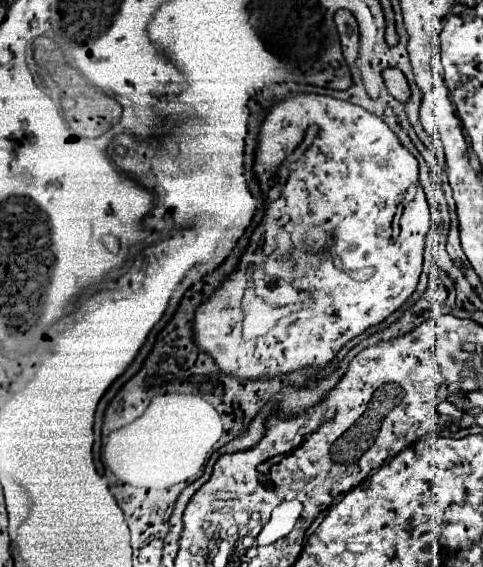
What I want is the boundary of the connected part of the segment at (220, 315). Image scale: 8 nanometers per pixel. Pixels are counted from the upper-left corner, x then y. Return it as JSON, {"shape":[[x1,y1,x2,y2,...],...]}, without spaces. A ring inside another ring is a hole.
{"shape":[[303,93,303,95,291,95,285,101,277,103,269,113,267,119,261,125,261,133,259,133,259,147,257,147,257,157,255,157,255,173,257,179,263,183,261,191,265,195,265,219,263,223,255,229,255,233,251,235,251,243,247,249,247,255,241,259,237,273,233,273,215,293,211,299,207,299,195,313,195,341,199,343,201,349,205,349,215,363,219,365,219,369,227,375,237,375,243,379,259,379,259,377,273,377,273,375,285,375,291,371,299,371,303,367,323,367,327,365,335,353,347,343,351,341,355,335,363,333,367,327,373,327,377,323,381,323,385,317,389,317,393,311,397,311,415,291,419,275,421,275,421,265,423,265,423,245,425,245,425,235,431,229,431,215,429,215,429,203,425,197,423,187,419,185,419,167,417,167,417,159,399,143,397,135,373,113,363,111,363,107,351,105,349,101,341,101,341,99,333,99,327,95,313,95,313,93],[281,231,287,231,291,235,291,241,295,243,295,251,297,251,297,279,292,283,281,282,277,277,269,276,263,267,269,255,273,255,277,251,277,243,275,243,275,235,279,235],[253,281,255,285,255,295,263,297,267,303,283,302,287,305,301,305,301,309,289,313,287,317,281,317,277,321,277,325,263,337,255,337,255,339,245,339,243,337,243,307,241,307,241,299,243,299,243,291,247,287,247,283]]}

